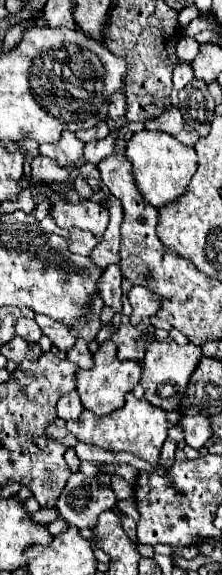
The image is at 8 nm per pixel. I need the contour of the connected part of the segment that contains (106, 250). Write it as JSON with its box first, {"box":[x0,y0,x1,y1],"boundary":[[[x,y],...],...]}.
{"box":[90,199,122,269],"boundary":[[[110,199],[110,223],[106,227],[102,241],[90,253],[92,261],[100,269],[106,269],[106,265],[110,265],[110,263],[120,263],[120,257],[118,257],[120,225],[122,225],[122,205],[116,199]]]}

